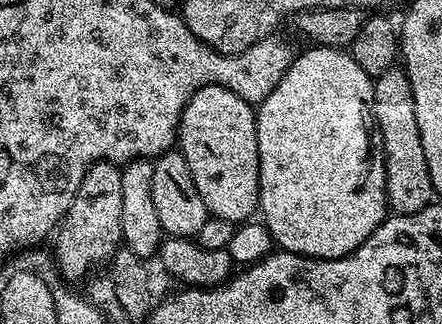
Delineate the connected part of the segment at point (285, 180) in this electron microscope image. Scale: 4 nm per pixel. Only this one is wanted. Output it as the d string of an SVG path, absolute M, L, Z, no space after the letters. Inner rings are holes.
M311 46L308 52L300 51L295 61L285 70L281 82L265 98L262 104L258 105L255 113L255 125L257 126L257 150L259 151L259 212L262 223L266 224L272 241L282 251L296 252L302 256L312 256L322 260L336 260L342 256L349 256L377 226L381 226L389 215L387 206L387 183L385 182L385 162L383 161L383 141L375 126L375 114L371 111L373 106L373 90L375 85L372 77L357 66L357 62L351 56L350 51L342 48L327 48Z

